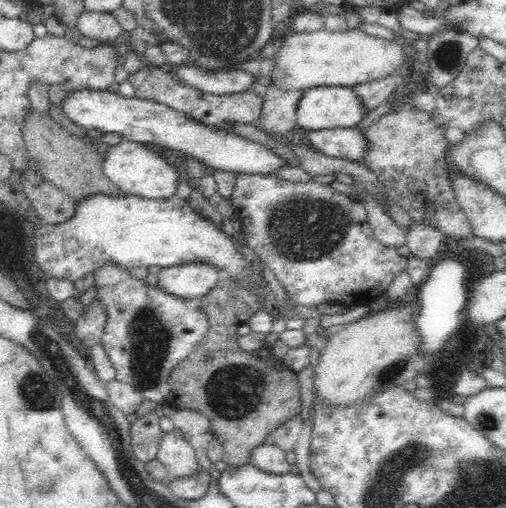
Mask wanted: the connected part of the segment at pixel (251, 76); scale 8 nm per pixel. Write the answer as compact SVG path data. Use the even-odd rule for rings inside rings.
M193 64L179 65L177 79L185 85L197 87L203 92L220 95L231 95L253 89L259 75L245 69L209 71L195 67Z

